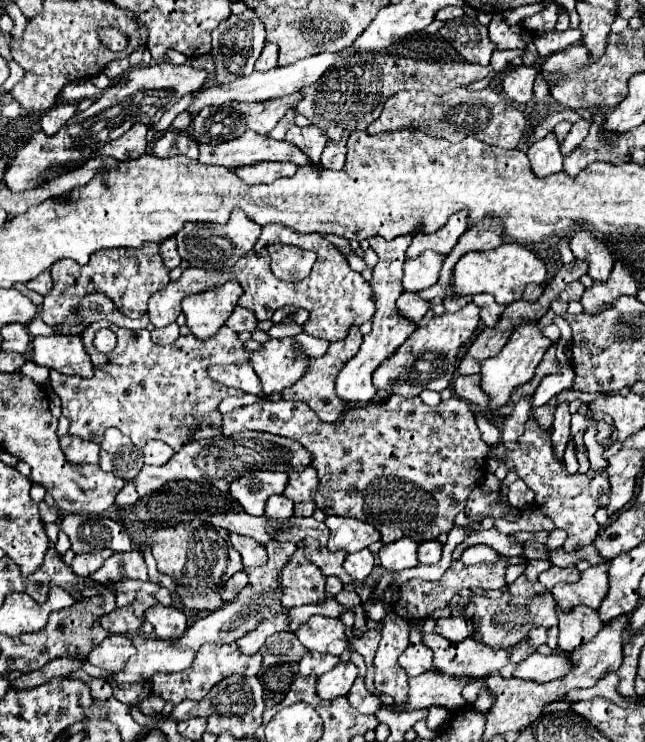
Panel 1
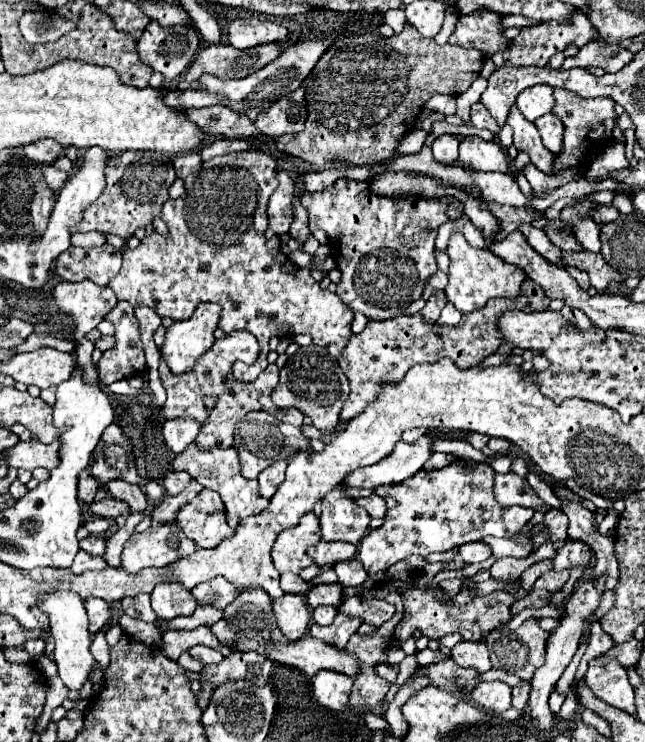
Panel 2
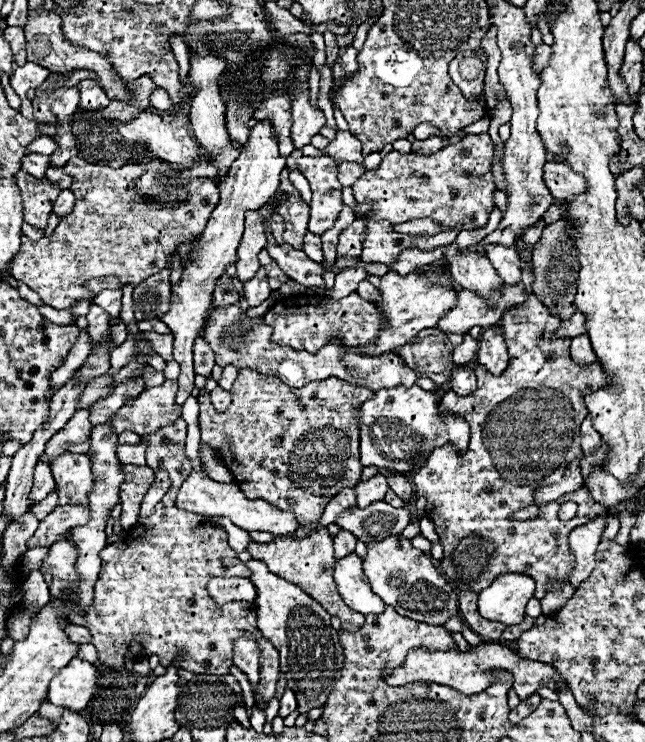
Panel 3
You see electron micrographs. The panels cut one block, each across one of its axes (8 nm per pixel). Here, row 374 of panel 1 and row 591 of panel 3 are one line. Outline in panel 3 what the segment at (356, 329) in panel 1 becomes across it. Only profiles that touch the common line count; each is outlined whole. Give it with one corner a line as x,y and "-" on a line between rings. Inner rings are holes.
320,528
318,532
314,532
312,536
308,536
304,540
296,540
296,538
290,538
290,536
278,536
270,544
258,544
258,542
254,542
254,544
248,546
248,552
252,554
252,558
264,562
272,574
282,576
284,580
300,586
330,616
338,616
342,620
342,630
362,628
364,616
358,614
358,612
354,612
352,608
348,608
340,600
340,594
336,592
336,584
332,580
336,558
334,558
334,552
332,552
332,536
326,534
326,528

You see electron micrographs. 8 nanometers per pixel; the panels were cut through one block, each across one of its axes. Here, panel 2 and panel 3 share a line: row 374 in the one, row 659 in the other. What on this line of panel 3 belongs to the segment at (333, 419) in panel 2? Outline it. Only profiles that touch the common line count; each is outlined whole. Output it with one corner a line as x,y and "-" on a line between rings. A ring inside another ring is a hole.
250,560
248,568
252,570
252,582
258,588
254,602
258,610
258,630
280,652
280,670
284,672
286,688
298,696
298,712
304,714
324,706
344,666
344,650
338,632
330,624
328,612
298,586
268,572
264,562

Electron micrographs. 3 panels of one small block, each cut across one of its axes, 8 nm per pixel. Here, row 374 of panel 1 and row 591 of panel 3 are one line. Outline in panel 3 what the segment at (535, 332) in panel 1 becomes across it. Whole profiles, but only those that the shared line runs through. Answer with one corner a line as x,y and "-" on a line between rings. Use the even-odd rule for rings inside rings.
524,574
498,576
478,594
478,612
482,618
516,626
524,620
526,604
532,598
534,580

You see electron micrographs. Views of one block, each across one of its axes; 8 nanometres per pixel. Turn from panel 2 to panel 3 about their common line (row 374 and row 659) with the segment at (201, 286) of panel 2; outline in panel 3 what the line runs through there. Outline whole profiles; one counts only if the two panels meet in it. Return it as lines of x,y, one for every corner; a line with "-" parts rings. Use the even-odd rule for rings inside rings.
250,636
236,640
236,644
234,644
234,664
242,672
248,672
252,688
256,688
256,684
258,684
258,670
260,670
258,654
260,654
260,650
256,648
256,642

